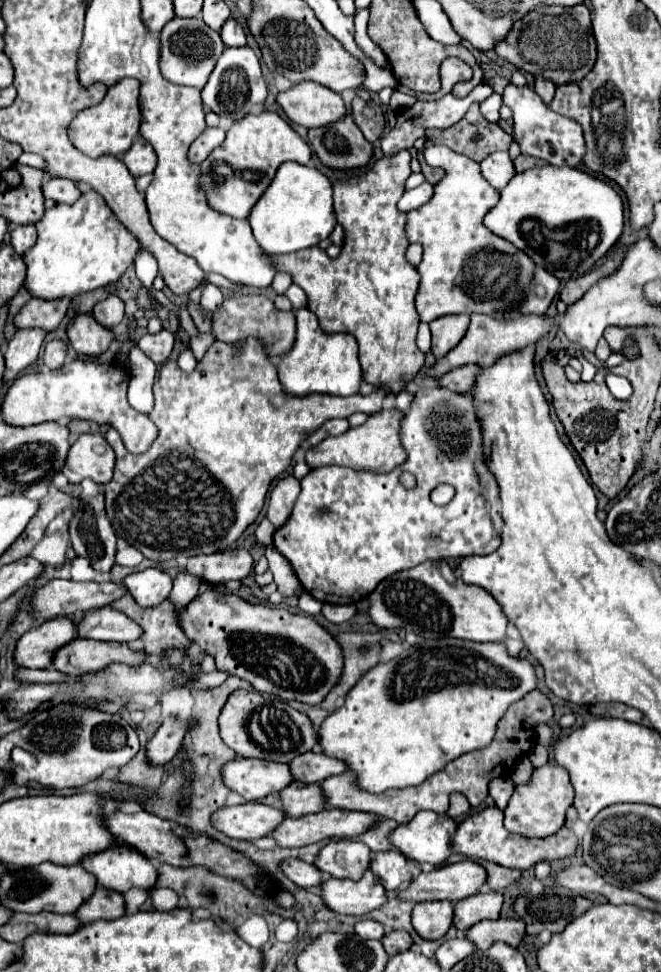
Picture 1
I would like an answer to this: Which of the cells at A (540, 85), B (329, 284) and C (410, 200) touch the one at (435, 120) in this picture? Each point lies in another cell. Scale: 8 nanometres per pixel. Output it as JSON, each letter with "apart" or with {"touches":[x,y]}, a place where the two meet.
{"A":"apart","B":{"touches":[397,152]},"C":"apart"}

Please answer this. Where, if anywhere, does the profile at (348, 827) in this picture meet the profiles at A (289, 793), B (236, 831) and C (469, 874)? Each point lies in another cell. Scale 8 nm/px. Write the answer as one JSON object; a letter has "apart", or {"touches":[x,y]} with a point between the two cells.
{"A":{"touches":[306,814]},"B":{"touches":[277,826]},"C":"apart"}

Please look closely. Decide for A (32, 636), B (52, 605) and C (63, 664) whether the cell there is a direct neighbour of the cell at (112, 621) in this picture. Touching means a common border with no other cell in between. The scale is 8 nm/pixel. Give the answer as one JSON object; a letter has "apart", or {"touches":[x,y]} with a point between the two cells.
{"A":{"touches":[76,628]},"B":{"touches":[96,609]},"C":{"touches":[104,640]}}

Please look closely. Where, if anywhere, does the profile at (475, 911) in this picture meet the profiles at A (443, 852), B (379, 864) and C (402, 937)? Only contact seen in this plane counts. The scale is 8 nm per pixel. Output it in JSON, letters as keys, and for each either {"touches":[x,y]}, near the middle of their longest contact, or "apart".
{"A":"apart","B":"apart","C":"apart"}

